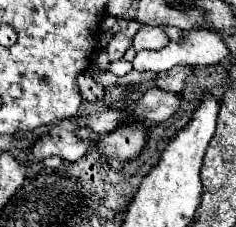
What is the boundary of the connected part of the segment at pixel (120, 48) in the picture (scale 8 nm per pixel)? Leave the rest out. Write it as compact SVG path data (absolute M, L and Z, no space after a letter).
M131 20L131 22L127 22L127 26L125 26L121 32L117 32L117 34L113 36L113 40L105 46L107 52L109 52L109 60L111 60L111 62L117 60L117 58L121 58L121 56L127 52L127 48L133 44L133 38L135 38L135 34L137 34L137 30L139 30L141 26L143 26L141 22Z

